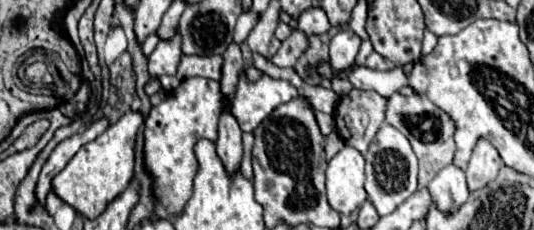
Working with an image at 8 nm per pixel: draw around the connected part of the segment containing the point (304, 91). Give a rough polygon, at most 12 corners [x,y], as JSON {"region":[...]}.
{"region":[[293,67],[283,69],[301,97],[317,111],[333,113],[337,95],[333,89],[305,83]]}

